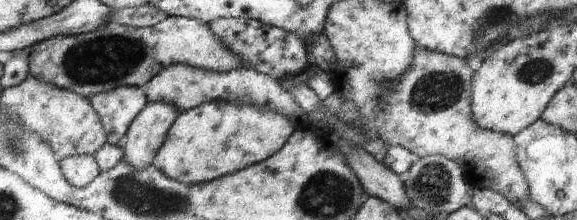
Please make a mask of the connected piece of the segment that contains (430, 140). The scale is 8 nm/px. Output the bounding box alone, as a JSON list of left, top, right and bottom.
[377,46,529,204]

